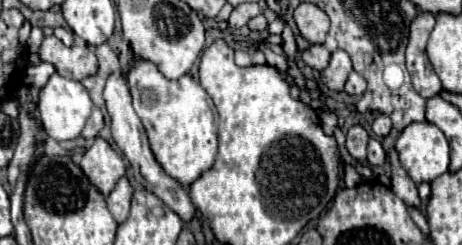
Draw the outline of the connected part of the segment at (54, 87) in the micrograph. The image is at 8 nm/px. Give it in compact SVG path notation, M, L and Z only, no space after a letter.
M52 74L48 84L38 94L38 110L40 110L40 122L44 132L54 140L74 140L80 136L86 120L92 112L92 100L88 96L88 90L70 78L64 78L60 74Z

